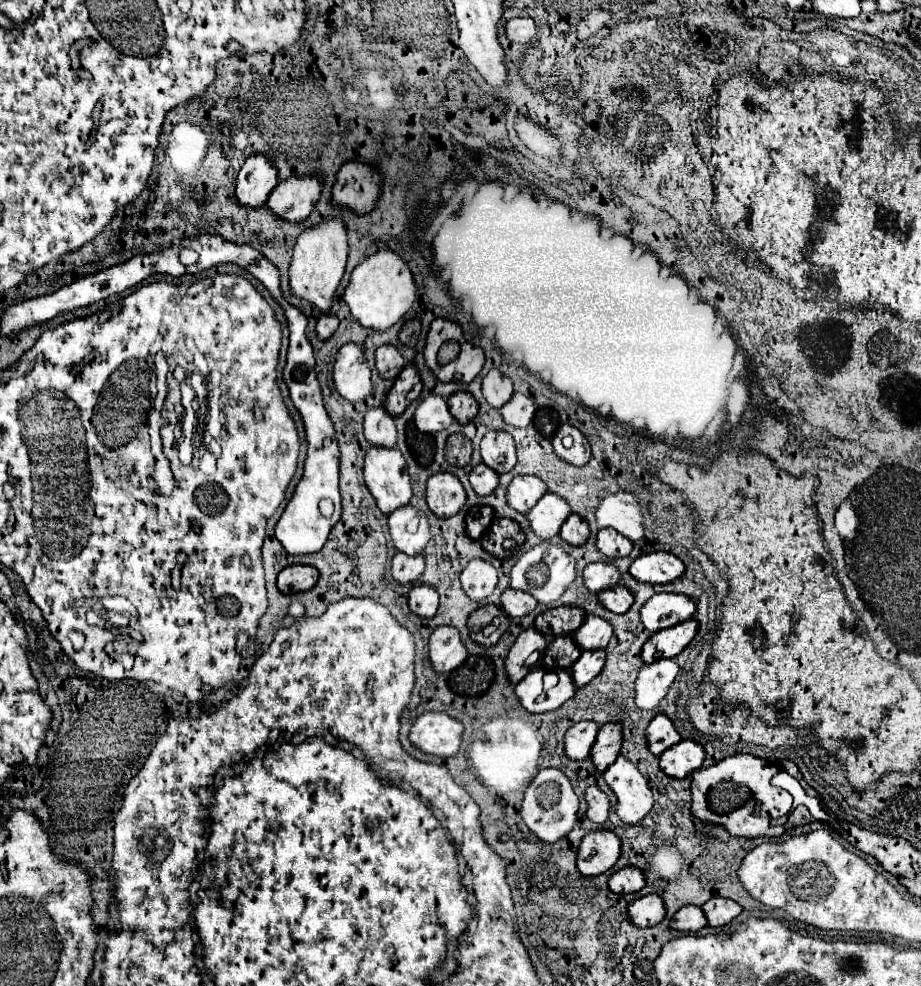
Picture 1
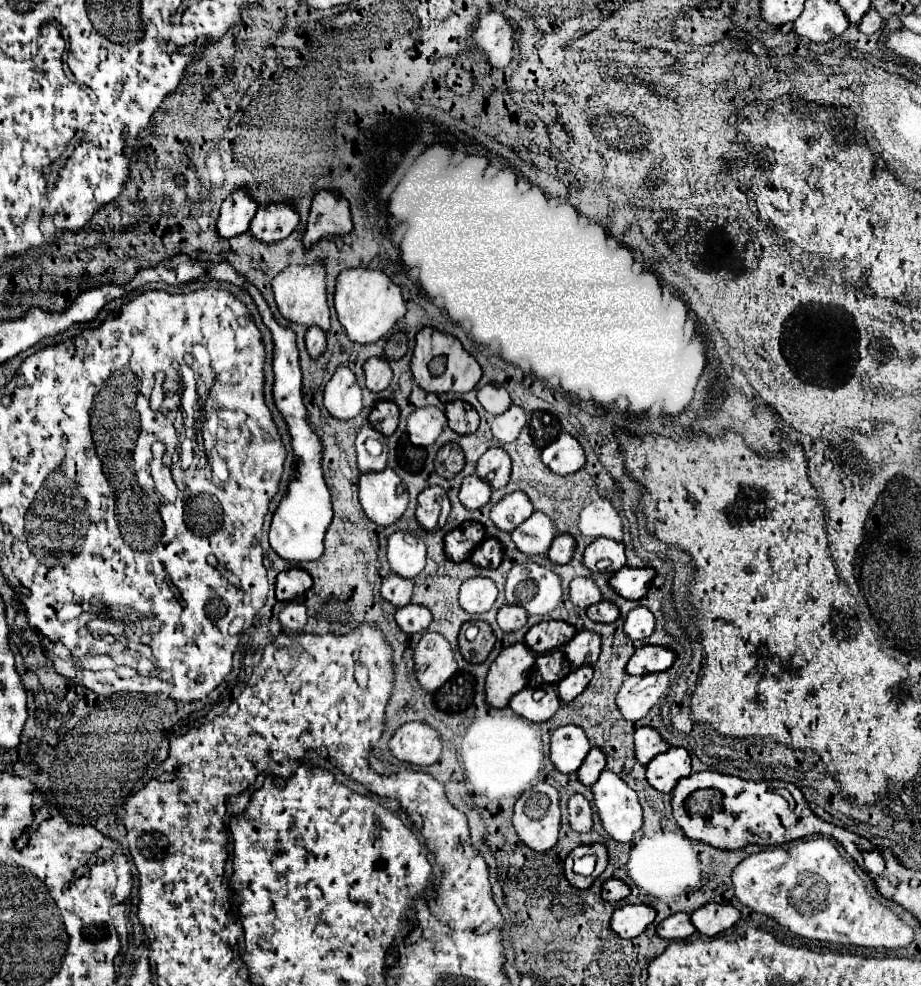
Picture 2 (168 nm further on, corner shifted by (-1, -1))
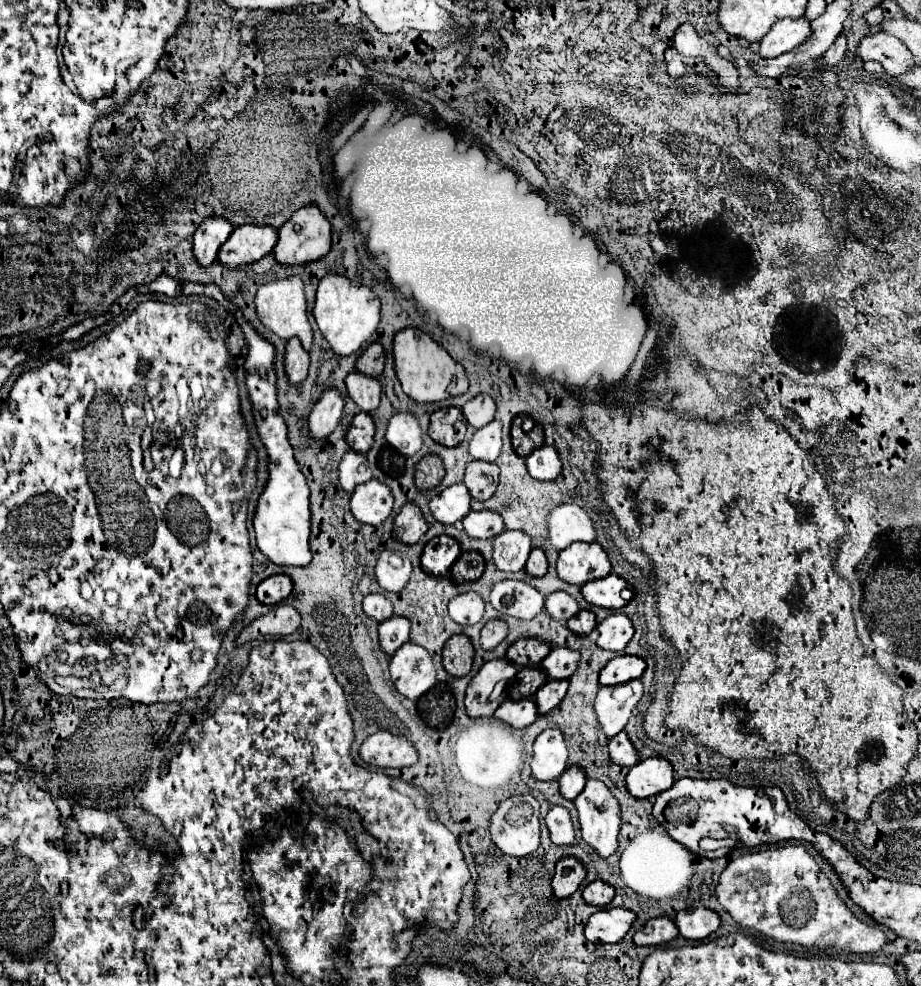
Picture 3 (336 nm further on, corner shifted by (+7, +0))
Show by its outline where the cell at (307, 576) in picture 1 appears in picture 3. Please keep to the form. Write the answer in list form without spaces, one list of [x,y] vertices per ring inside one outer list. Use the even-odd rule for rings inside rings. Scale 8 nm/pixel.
[[[272,575],[258,585],[256,599],[262,605],[276,605],[276,603],[284,601],[290,595],[290,591],[292,591],[290,577],[286,579],[286,575]]]

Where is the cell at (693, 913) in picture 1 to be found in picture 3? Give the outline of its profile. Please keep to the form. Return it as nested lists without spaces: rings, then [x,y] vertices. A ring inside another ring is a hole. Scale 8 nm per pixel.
[[[668,917],[650,919],[642,929],[634,933],[634,945],[648,947],[648,945],[662,945],[678,937],[678,927]]]

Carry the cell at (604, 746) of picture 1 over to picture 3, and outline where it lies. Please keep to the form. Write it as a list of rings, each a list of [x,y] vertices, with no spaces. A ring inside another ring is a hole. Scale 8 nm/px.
[[[570,767],[560,777],[560,795],[564,799],[570,799],[572,801],[582,791],[584,783],[586,783],[586,773],[582,773],[580,767]]]

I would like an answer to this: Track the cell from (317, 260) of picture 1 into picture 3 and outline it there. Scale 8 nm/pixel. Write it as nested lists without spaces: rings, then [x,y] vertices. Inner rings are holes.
[[[298,275],[288,277],[288,279],[280,279],[280,281],[272,281],[272,283],[266,283],[266,285],[258,287],[254,305],[256,305],[258,319],[262,321],[262,325],[266,329],[270,329],[274,335],[278,335],[284,341],[288,341],[290,337],[298,337],[300,343],[302,343],[302,347],[306,351],[310,351],[310,345],[312,345],[312,327],[310,327],[308,317],[306,317],[304,283],[302,283],[302,279]]]

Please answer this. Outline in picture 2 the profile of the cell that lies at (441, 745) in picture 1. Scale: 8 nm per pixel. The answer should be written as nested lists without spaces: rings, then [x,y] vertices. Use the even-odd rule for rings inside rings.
[[[408,722],[392,736],[390,750],[398,760],[428,766],[440,758],[442,738],[440,732],[426,722]]]

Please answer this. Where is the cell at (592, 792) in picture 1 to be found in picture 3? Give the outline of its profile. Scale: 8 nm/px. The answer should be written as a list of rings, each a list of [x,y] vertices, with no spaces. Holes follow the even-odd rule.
[[[552,807],[546,815],[546,825],[550,831],[550,841],[558,847],[572,845],[574,841],[574,827],[570,821],[570,815],[564,807]]]

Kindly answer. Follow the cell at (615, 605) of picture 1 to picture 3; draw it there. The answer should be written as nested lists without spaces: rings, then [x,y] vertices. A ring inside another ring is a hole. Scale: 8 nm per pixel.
[[[580,611],[578,615],[566,621],[566,627],[570,627],[574,635],[590,635],[596,627],[596,615],[592,611]]]

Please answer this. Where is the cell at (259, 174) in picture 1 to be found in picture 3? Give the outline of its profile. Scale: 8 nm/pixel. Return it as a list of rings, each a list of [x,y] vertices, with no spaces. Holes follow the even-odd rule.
[[[208,217],[198,227],[198,231],[192,235],[192,251],[200,267],[206,267],[216,261],[218,247],[230,237],[232,229],[234,227],[222,217]]]

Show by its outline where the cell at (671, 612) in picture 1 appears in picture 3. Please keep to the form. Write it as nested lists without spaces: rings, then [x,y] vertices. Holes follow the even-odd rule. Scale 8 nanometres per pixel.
[[[612,613],[602,623],[596,625],[596,631],[598,631],[596,645],[600,649],[608,649],[616,653],[622,653],[634,635],[632,621],[624,613]]]

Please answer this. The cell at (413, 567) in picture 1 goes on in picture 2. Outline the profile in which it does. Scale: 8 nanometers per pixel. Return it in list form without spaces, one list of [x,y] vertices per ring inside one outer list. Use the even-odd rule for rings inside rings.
[[[390,572],[390,576],[384,578],[384,582],[382,582],[380,594],[384,600],[388,600],[400,608],[410,602],[412,590],[414,590],[414,580],[402,580],[402,576],[394,576],[394,572]]]

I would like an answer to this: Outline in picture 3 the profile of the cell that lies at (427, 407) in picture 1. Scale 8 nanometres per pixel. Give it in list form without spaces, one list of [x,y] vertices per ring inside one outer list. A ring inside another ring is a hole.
[[[396,413],[388,421],[388,429],[384,433],[386,443],[396,449],[400,455],[410,457],[420,451],[422,447],[422,431],[414,415],[410,413]]]

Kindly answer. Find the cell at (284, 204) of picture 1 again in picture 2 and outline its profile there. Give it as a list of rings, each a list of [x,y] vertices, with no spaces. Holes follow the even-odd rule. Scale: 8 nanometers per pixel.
[[[270,202],[270,204],[258,208],[258,212],[250,224],[250,232],[258,240],[272,244],[272,242],[278,242],[278,240],[284,240],[286,236],[290,236],[298,224],[300,224],[300,214],[292,204]]]

